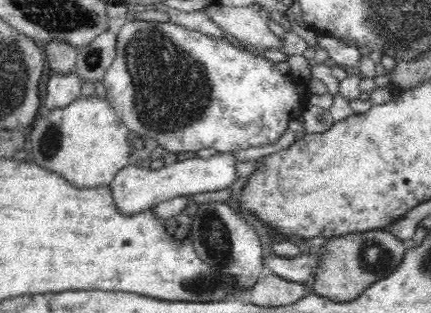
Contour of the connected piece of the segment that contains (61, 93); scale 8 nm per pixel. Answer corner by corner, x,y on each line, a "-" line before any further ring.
76,72
69,74
55,74
49,76
47,93
42,99
44,109
51,112
55,108
69,106
75,98
82,94
82,81

